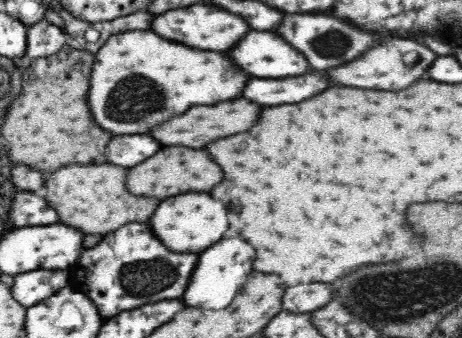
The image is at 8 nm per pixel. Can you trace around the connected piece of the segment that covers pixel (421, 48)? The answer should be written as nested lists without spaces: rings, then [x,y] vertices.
[[[392,38],[380,46],[374,46],[360,58],[340,68],[326,70],[326,76],[330,76],[334,82],[344,86],[374,88],[374,90],[404,90],[418,80],[426,80],[428,68],[434,64],[434,60],[436,60],[436,54],[424,44],[418,44],[414,40],[404,40],[404,38]]]

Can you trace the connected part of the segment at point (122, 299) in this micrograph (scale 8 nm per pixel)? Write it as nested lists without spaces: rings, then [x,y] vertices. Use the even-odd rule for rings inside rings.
[[[130,222],[128,226],[122,226],[120,230],[106,234],[104,240],[100,244],[96,244],[94,248],[84,250],[82,256],[78,258],[78,262],[74,266],[70,266],[70,280],[68,282],[76,292],[86,294],[96,304],[96,308],[100,310],[100,316],[110,318],[110,316],[116,316],[124,310],[138,308],[142,304],[180,298],[190,282],[190,276],[196,268],[196,262],[198,262],[198,254],[172,254],[162,242],[156,240],[156,236],[152,234],[148,224]]]

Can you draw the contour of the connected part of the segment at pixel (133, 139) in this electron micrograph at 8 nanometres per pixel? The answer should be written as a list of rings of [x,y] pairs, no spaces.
[[[124,134],[124,138],[112,138],[108,144],[108,160],[112,164],[132,168],[146,158],[154,156],[160,150],[160,144],[152,136],[144,134]]]

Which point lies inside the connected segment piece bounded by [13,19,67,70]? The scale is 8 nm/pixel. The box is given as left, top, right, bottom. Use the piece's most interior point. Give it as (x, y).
(43, 38)

